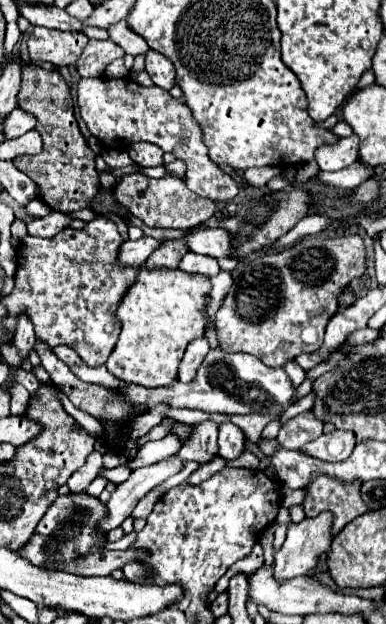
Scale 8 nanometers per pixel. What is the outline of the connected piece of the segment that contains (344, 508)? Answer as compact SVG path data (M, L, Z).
M324 475L308 485L308 497L304 501L304 509L306 509L306 517L314 517L320 511L332 511L334 535L346 523L354 521L356 517L368 511L364 501L360 499L360 481L342 483L342 481L332 481L330 477Z

